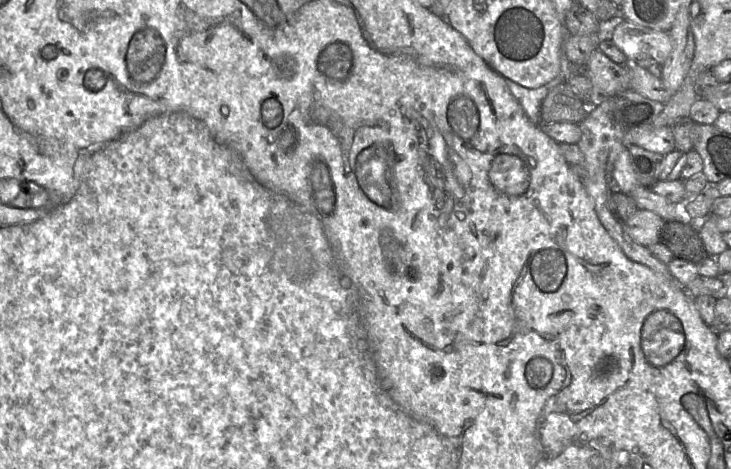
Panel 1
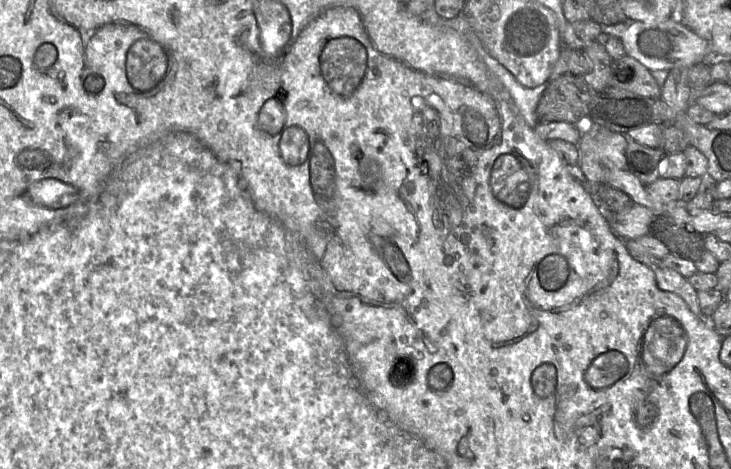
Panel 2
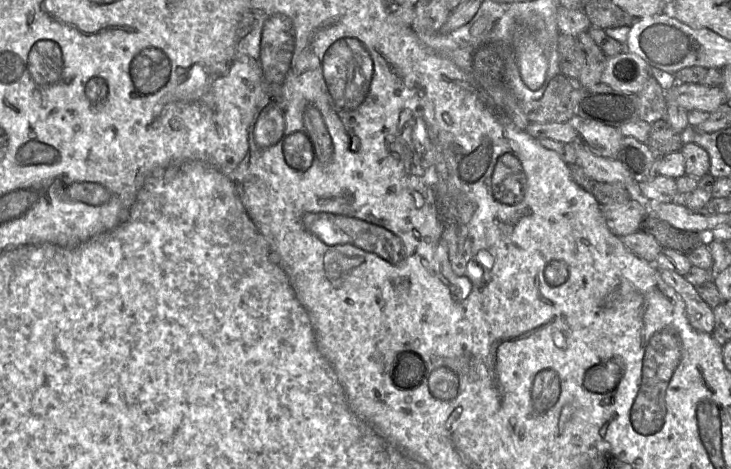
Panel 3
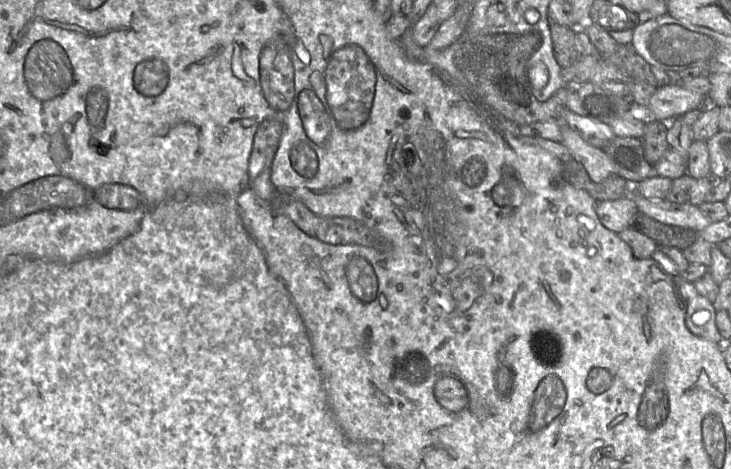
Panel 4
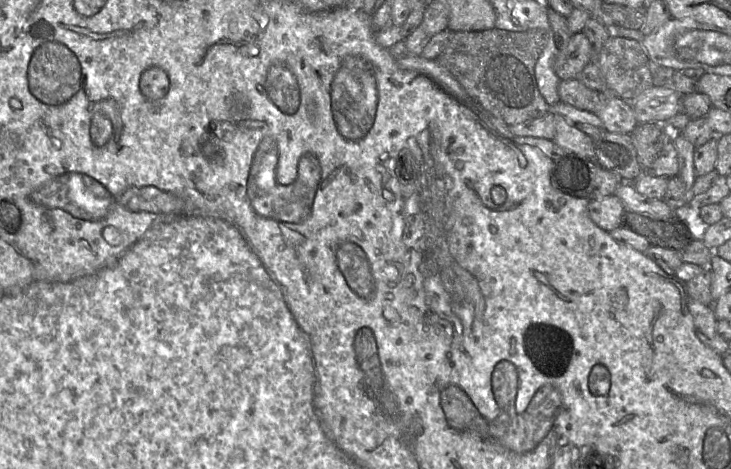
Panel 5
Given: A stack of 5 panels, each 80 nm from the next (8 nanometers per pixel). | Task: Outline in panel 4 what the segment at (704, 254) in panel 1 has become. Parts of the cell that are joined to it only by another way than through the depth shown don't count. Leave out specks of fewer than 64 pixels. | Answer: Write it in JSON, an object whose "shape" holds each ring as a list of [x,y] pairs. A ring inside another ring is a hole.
{"shape":[[[639,212],[629,228],[651,238],[657,247],[673,247],[681,251],[690,247],[701,236],[692,228],[664,224]]]}

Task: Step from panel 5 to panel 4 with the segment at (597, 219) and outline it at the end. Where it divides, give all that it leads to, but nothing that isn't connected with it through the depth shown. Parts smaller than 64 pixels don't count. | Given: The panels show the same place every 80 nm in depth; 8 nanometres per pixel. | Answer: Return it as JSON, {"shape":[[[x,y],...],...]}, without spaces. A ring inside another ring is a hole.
{"shape":[[[629,195],[617,200],[597,202],[596,213],[604,227],[619,234],[630,227],[638,208],[634,198]]]}

